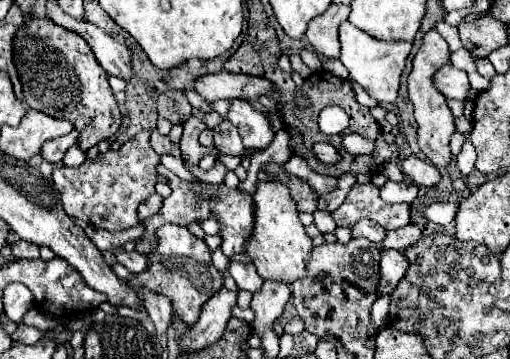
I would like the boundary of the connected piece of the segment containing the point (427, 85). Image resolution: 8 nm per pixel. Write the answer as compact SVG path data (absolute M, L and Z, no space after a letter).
M429 30L423 38L423 44L419 52L413 58L413 70L409 74L409 100L415 106L415 120L419 124L419 148L423 154L431 160L433 166L437 168L447 168L451 162L451 152L449 152L449 138L455 132L453 126L453 114L447 108L447 98L435 88L433 76L439 68L443 68L447 62L451 62L451 52L445 42L445 38L437 30Z

